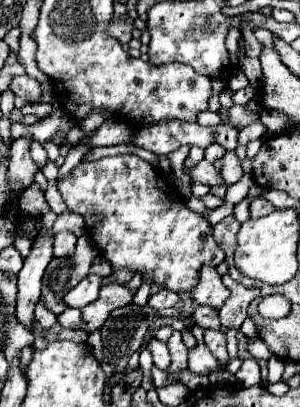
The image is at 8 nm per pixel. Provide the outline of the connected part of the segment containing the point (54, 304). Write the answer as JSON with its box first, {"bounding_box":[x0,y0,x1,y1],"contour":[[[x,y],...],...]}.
{"bounding_box":[40,235,98,315],"contour":[[[82,235],[70,259],[54,257],[48,263],[42,283],[42,295],[40,295],[42,297],[40,301],[46,305],[48,311],[58,315],[66,309],[62,297],[88,275],[88,269],[96,257],[98,257],[96,245],[86,235]]]}

